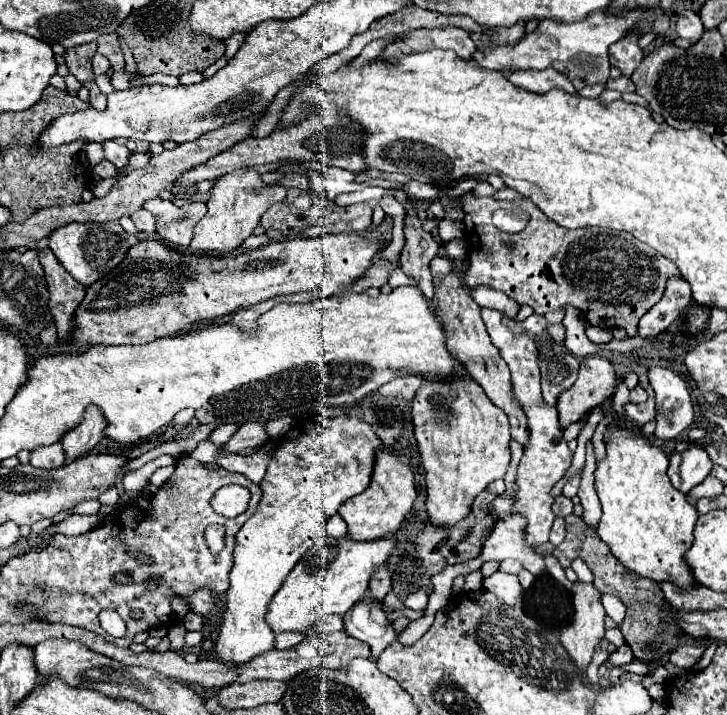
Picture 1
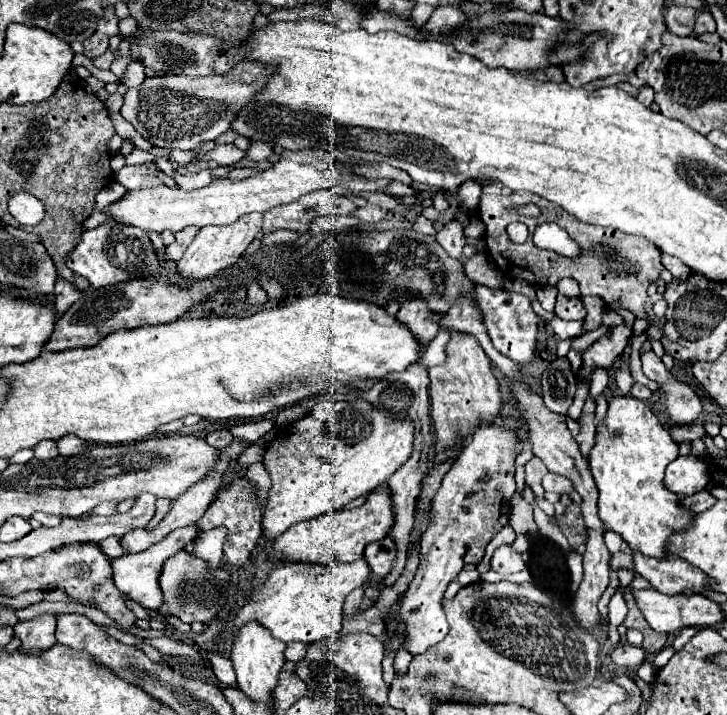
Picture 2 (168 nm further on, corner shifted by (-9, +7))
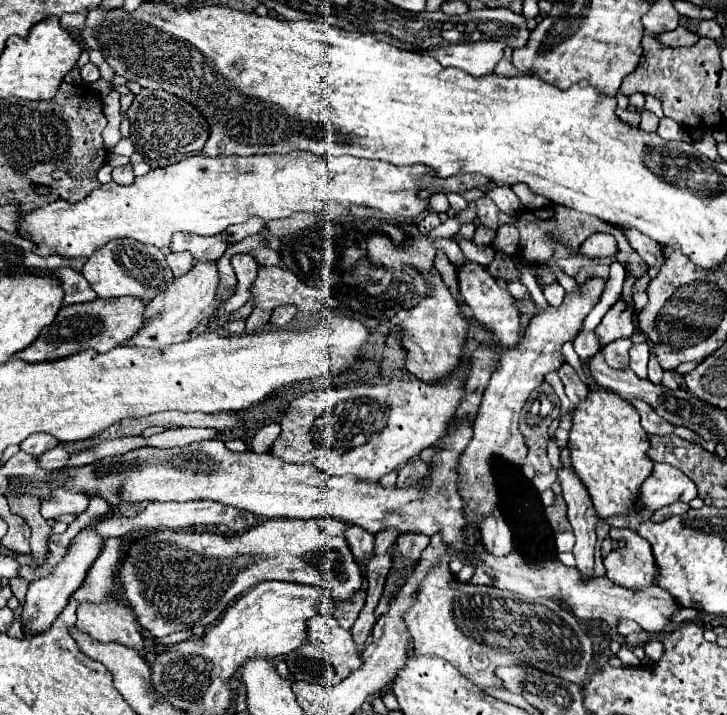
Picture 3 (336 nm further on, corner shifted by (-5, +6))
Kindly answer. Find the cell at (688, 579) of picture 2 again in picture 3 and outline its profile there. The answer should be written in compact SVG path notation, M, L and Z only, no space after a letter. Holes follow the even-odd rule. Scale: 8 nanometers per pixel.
M629 528L610 529L612 541L621 541L609 555L603 555L605 575L609 581L627 587L651 587L655 583L655 559L649 543Z

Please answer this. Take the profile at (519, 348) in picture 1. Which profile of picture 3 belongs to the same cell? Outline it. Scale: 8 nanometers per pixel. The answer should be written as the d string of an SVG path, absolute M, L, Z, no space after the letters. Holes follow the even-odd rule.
M463 261L463 265L457 265L457 281L463 301L471 307L477 321L483 323L483 327L493 333L493 337L499 341L499 347L501 349L513 347L521 339L521 329L519 329L519 311L509 291L501 289L493 279L493 275L487 271L487 267L475 261Z

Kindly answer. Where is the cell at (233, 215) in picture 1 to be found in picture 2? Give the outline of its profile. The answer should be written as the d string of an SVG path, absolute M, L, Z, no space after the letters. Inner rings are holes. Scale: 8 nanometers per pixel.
M251 212L251 214L241 216L239 220L235 220L233 224L227 224L227 226L207 226L207 228L201 228L197 232L197 236L193 238L191 246L187 248L185 256L177 262L177 270L181 272L181 276L195 278L195 280L223 274L223 270L227 270L227 268L237 264L239 256L259 236L261 224L263 224L263 214L261 212Z

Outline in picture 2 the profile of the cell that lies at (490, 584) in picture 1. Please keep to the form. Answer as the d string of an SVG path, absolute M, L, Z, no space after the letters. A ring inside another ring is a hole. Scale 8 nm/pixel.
M503 544L501 548L495 550L493 558L491 558L491 570L503 574L503 576L509 576L513 572L519 572L523 570L525 564L521 560L521 556L517 552L513 552L507 544Z

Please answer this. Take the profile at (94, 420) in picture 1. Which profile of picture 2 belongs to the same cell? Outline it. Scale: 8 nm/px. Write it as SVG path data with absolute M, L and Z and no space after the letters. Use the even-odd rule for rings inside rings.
M63 436L61 440L57 440L57 448L61 456L77 456L87 448L87 442L77 436Z

